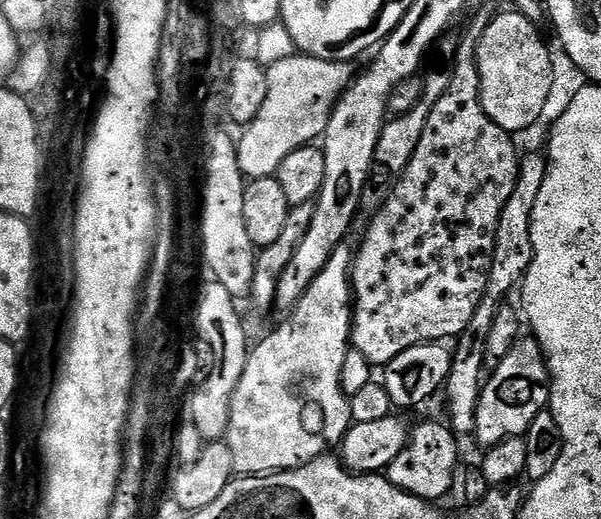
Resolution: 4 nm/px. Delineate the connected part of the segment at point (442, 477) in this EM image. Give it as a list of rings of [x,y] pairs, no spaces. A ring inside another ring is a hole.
[[[446,423],[443,424],[419,424],[410,429],[407,444],[397,458],[386,468],[387,479],[393,482],[401,490],[409,494],[419,496],[422,500],[439,502],[442,496],[450,493],[455,473],[459,465],[459,450],[457,437]]]

